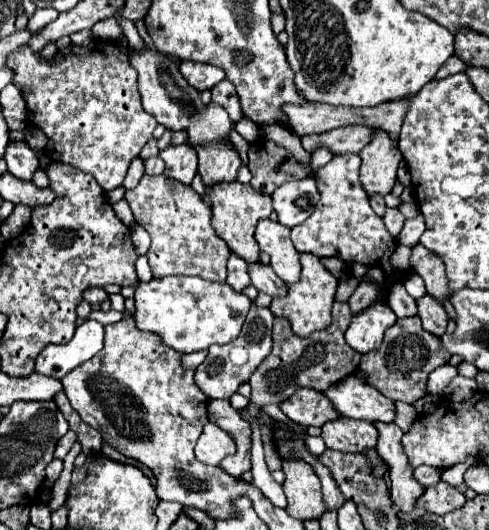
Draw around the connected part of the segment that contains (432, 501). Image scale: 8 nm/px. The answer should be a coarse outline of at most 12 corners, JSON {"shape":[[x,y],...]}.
{"shape":[[429,486],[419,512],[447,514],[465,504],[461,490]]}

